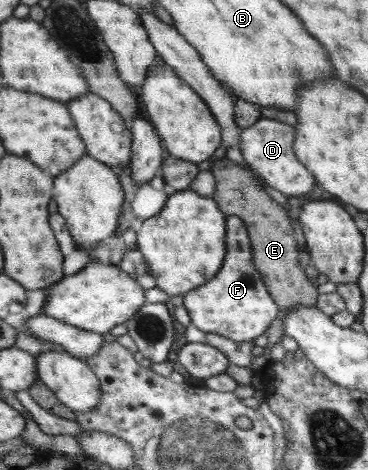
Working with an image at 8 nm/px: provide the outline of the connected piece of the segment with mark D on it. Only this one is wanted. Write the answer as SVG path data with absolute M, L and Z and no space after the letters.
M261 116L252 126L241 130L241 144L238 146L244 162L247 162L248 166L255 170L268 186L275 188L288 198L296 197L298 194L304 196L314 186L312 174L308 172L305 163L297 158L294 147L296 138L295 128L289 123Z

